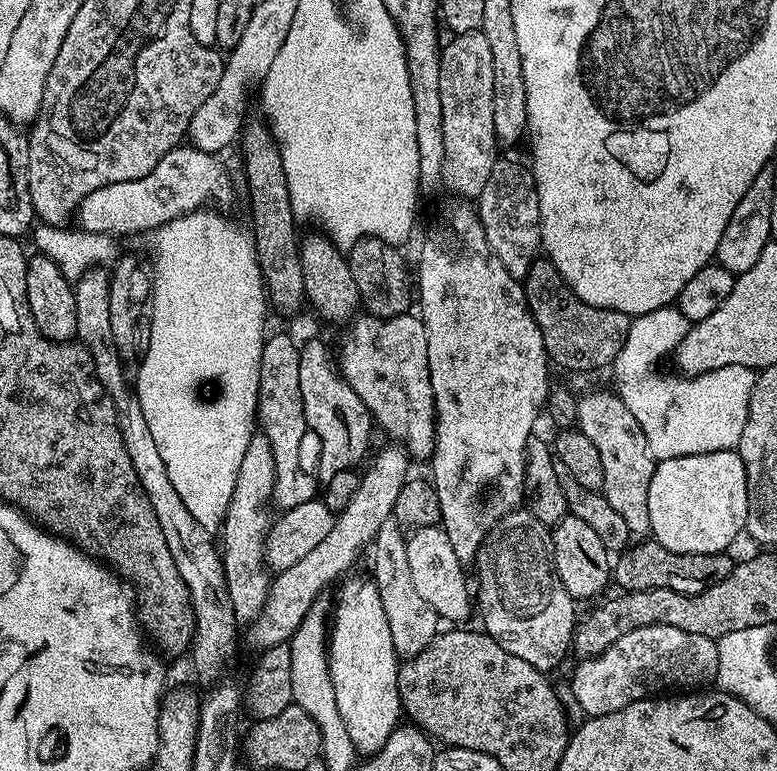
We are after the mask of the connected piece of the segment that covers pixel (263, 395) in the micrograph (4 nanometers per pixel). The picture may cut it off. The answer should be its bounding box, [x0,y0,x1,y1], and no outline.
[255,333,318,510]

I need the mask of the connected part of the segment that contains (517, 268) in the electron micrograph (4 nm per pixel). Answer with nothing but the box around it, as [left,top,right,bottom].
[478,159,542,281]

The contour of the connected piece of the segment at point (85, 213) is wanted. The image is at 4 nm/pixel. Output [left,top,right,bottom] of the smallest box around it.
[78,146,232,238]

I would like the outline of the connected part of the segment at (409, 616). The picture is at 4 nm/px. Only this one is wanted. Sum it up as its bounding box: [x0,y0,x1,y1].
[371,519,438,658]

